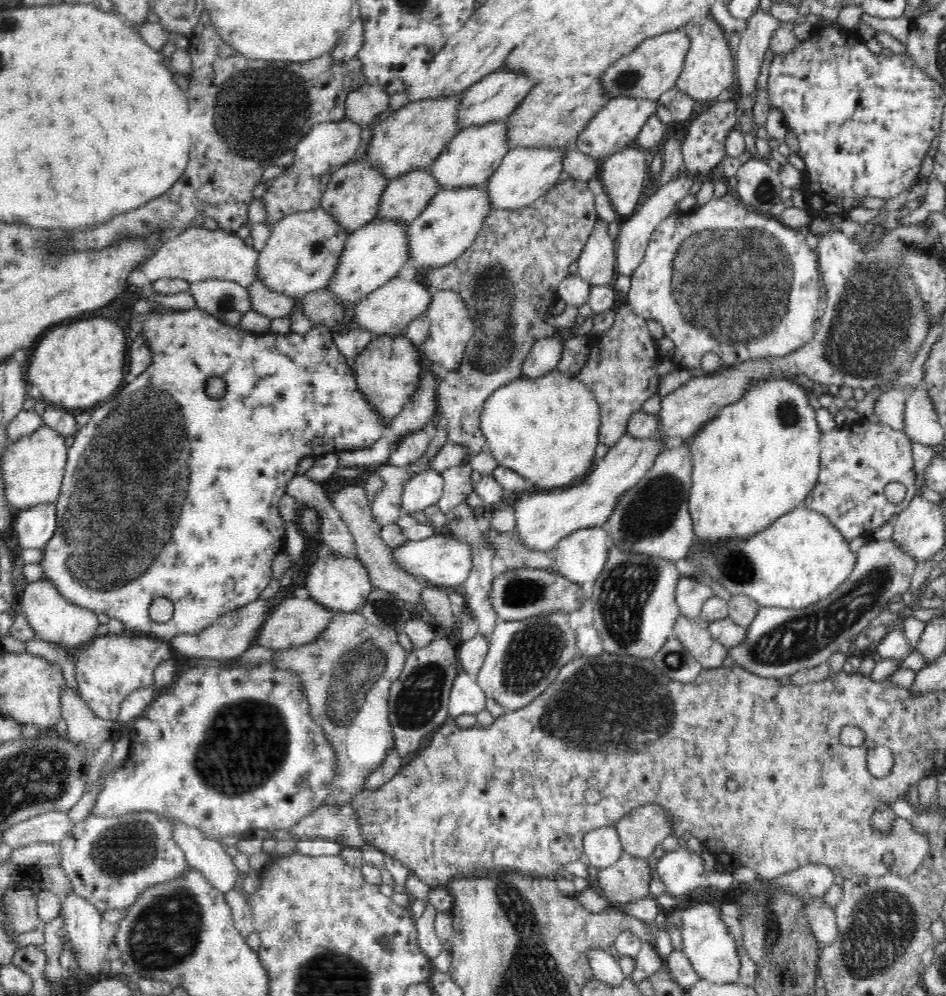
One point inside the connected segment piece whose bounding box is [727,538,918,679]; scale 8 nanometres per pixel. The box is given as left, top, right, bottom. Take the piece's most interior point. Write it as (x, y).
(780, 642)

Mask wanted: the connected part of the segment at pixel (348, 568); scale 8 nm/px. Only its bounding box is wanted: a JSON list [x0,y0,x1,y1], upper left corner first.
[304,552,373,614]

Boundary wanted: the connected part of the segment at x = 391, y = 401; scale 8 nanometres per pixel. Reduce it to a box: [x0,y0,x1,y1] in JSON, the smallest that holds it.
[353,336,420,426]

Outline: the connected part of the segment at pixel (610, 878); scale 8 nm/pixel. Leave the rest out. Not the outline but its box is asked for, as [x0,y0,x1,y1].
[598,852,652,909]

